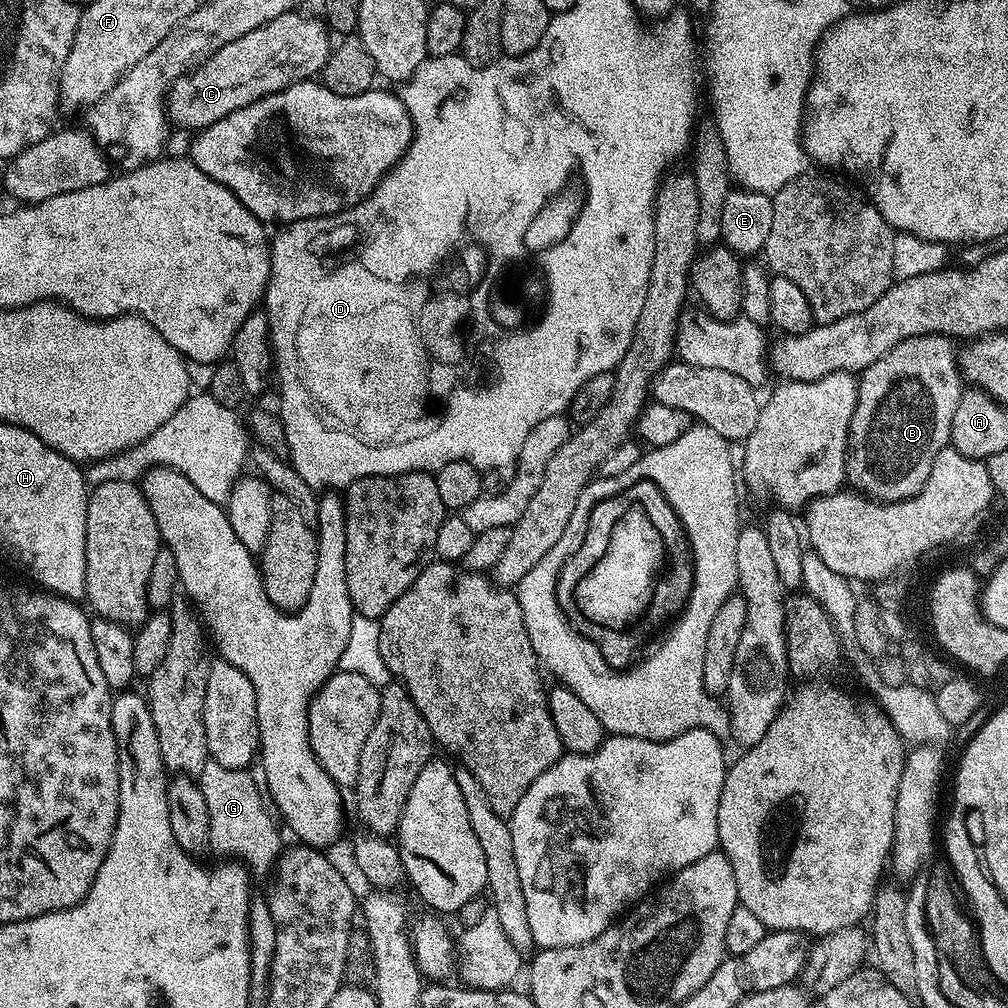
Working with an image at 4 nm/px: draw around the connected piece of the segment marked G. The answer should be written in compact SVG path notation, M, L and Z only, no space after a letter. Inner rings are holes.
M211 759L206 762L206 766L202 766L202 774L198 778L198 783L202 794L206 797L206 806L210 810L211 851L217 852L220 855L217 857L220 858L235 858L252 870L256 867L271 869L282 851L280 832L276 829L277 821L274 818L272 821L264 806L265 797L262 795L261 787L259 790L250 773L251 771L243 768L227 768Z

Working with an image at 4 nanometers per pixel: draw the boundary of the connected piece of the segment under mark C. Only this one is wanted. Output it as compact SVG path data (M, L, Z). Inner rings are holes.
M293 10L258 26L258 30L250 30L250 34L242 34L242 38L234 38L234 42L226 42L222 50L218 50L198 68L176 79L168 90L166 111L168 119L180 128L199 130L208 128L214 122L226 118L226 114L234 114L234 110L242 110L242 106L250 106L250 102L258 102L258 98L266 98L278 90L286 90L286 86L297 84L303 80L319 77L324 71L324 64L334 47L330 29L323 19L316 16L303 16L303 11Z

